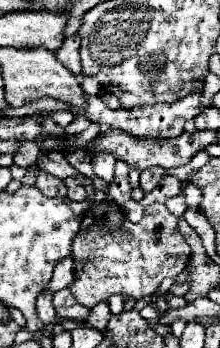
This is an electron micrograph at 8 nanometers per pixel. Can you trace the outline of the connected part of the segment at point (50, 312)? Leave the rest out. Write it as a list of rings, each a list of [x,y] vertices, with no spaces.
[[[42,291],[42,293],[38,295],[38,301],[36,301],[36,313],[38,313],[40,321],[42,321],[45,325],[54,321],[56,313],[54,313],[52,293],[50,293],[50,291]]]

